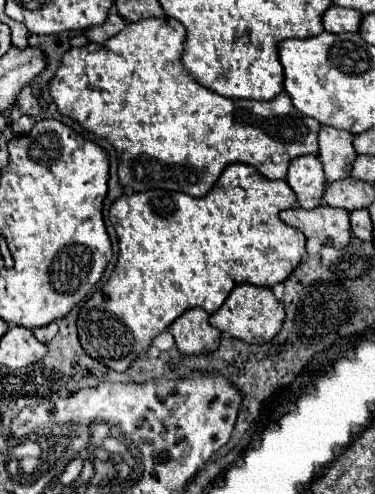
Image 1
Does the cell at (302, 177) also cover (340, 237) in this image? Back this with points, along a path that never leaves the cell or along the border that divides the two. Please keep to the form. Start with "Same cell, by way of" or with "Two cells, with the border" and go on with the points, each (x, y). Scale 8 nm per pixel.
Two cells, with the border (297, 205), (299, 207), (302, 207), (303, 209), (311, 210), (315, 209), (315, 207), (318, 207), (321, 203)

